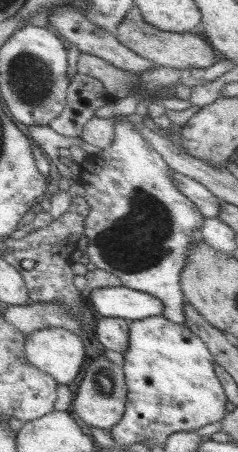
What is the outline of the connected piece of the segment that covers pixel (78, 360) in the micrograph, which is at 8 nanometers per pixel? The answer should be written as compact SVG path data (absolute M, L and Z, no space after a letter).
M46 328L33 331L25 336L23 353L30 367L50 375L59 384L69 384L78 376L86 357L87 348L84 346L84 334L75 334L62 328Z

